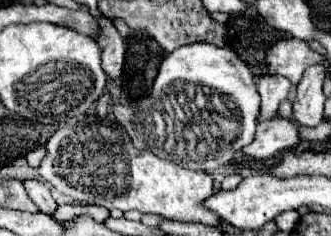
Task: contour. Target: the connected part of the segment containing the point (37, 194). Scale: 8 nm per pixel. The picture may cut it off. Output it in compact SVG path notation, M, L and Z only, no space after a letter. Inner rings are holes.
M28 178L24 180L24 188L28 192L28 196L32 198L32 202L42 210L43 213L51 215L54 212L54 208L57 208L52 194L50 194L50 188L40 182L40 180L34 180L34 178Z

